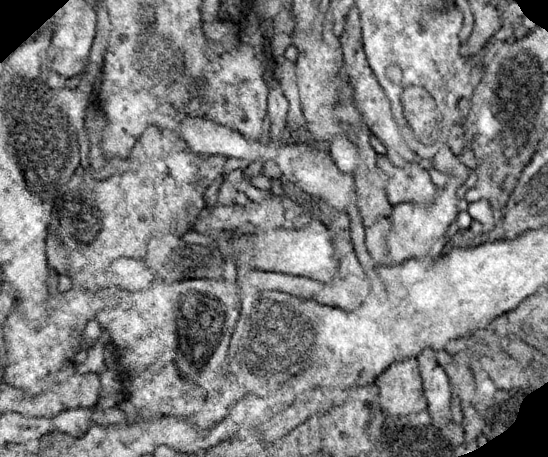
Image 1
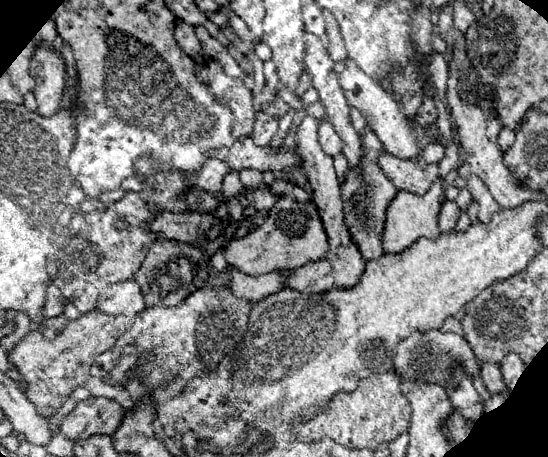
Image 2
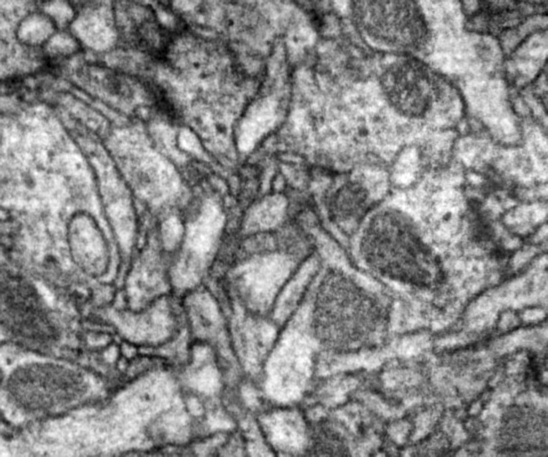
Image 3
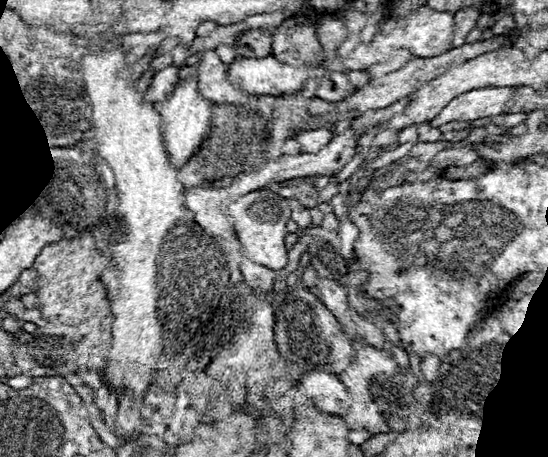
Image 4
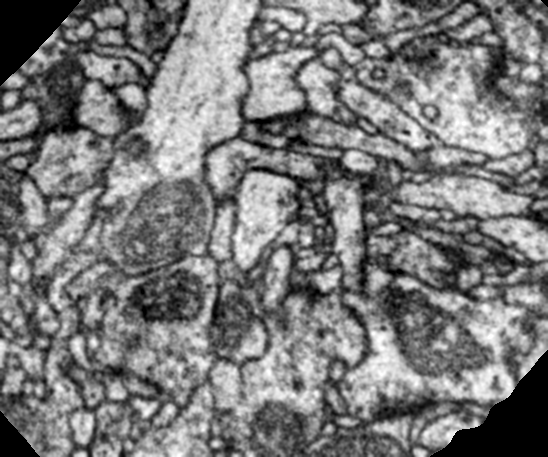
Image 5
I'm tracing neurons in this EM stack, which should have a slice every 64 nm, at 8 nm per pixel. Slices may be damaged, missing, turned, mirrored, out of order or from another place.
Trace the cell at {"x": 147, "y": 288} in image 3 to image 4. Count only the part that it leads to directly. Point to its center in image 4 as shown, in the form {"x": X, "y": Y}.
{"x": 213, "y": 84}

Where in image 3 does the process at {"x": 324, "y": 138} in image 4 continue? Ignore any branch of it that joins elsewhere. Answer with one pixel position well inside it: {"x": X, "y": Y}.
{"x": 171, "y": 232}

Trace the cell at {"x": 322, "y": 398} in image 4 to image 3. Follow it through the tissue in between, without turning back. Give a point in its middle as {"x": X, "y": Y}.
{"x": 403, "y": 174}

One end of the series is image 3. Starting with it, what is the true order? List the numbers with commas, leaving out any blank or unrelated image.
3, 1, 5, 2, 4

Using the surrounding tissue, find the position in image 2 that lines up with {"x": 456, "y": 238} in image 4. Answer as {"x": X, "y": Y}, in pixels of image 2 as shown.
{"x": 143, "y": 94}

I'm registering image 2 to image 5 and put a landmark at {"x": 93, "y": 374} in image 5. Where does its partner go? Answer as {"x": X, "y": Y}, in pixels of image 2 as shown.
{"x": 148, "y": 430}

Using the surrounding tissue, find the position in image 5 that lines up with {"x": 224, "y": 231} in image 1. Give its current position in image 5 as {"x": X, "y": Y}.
{"x": 264, "y": 271}

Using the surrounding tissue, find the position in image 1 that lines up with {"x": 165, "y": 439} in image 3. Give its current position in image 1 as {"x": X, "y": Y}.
{"x": 496, "y": 310}

